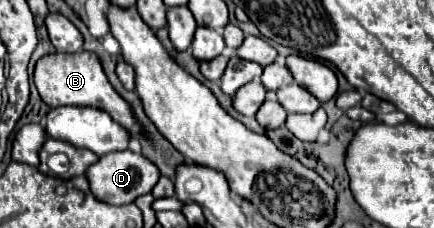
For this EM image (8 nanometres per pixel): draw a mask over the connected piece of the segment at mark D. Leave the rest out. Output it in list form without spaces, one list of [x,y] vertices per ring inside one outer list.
[[[123,150],[123,152],[109,152],[109,154],[101,156],[97,164],[87,168],[85,176],[89,180],[91,194],[97,200],[111,204],[111,206],[125,206],[125,204],[131,204],[135,198],[151,192],[151,188],[159,180],[159,170],[145,156],[135,154],[131,150]]]

